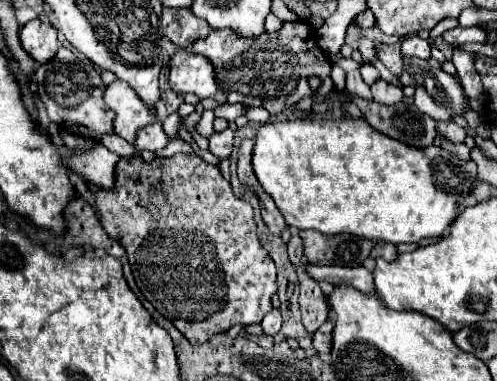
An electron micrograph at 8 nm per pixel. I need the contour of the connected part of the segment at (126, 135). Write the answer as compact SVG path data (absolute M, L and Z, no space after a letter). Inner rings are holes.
M120 79L114 83L106 85L104 91L104 103L110 107L116 117L114 117L114 133L132 143L132 137L140 127L146 127L148 123L154 123L156 115L140 103L140 97Z

